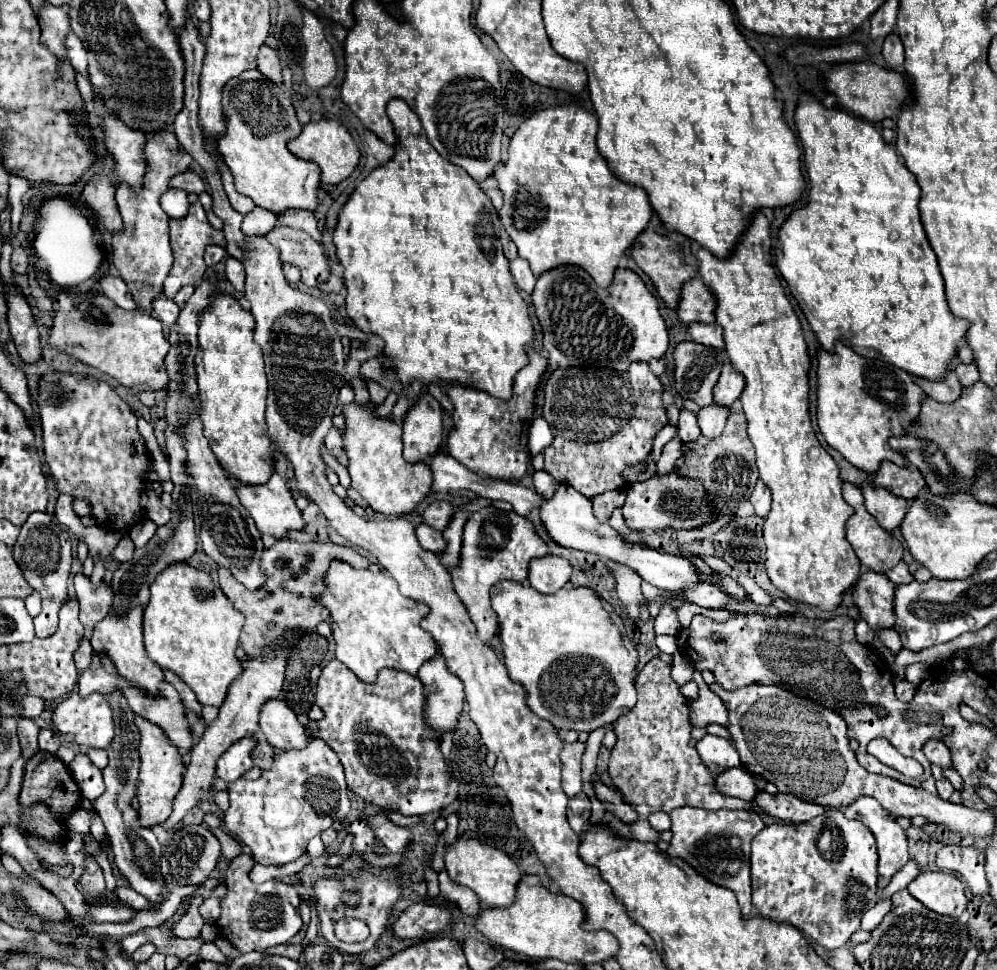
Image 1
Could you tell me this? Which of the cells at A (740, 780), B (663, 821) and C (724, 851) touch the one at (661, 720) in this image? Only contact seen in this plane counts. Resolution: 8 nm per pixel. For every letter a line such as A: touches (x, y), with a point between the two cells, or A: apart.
A: touches (716, 787)
B: touches (658, 811)
C: touches (695, 807)

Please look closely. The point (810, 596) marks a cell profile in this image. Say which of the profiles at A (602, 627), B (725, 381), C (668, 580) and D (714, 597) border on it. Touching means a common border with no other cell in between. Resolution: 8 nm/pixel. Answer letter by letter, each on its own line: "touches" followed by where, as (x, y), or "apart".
A: apart
B: touches (738, 372)
C: apart
D: apart

